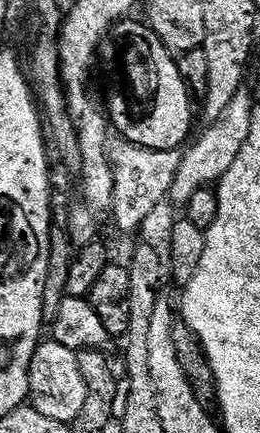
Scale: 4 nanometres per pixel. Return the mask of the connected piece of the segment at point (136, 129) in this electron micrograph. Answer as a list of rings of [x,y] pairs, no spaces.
[[[124,19],[116,21],[114,25],[123,27],[123,31],[135,33],[137,37],[141,37],[143,41],[151,43],[149,49],[153,49],[153,57],[157,61],[157,71],[159,71],[159,95],[157,95],[157,105],[153,115],[139,123],[129,123],[127,115],[123,115],[123,111],[115,111],[109,121],[117,121],[117,127],[121,127],[121,131],[127,131],[129,139],[133,139],[133,145],[140,145],[146,149],[156,149],[157,151],[169,151],[170,149],[179,149],[188,144],[191,133],[191,108],[193,102],[187,93],[185,83],[181,83],[181,71],[179,70],[178,60],[165,47],[165,43],[161,43],[161,39],[157,39],[157,35],[142,20],[133,21],[132,19]]]

